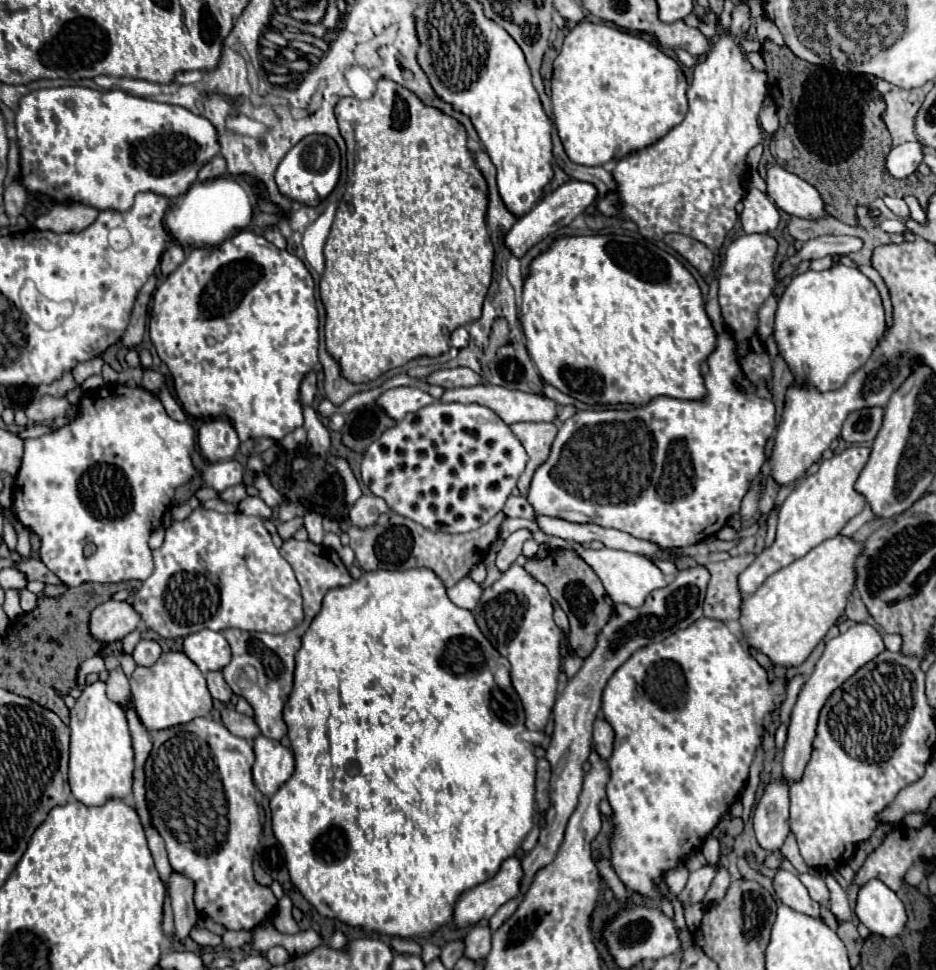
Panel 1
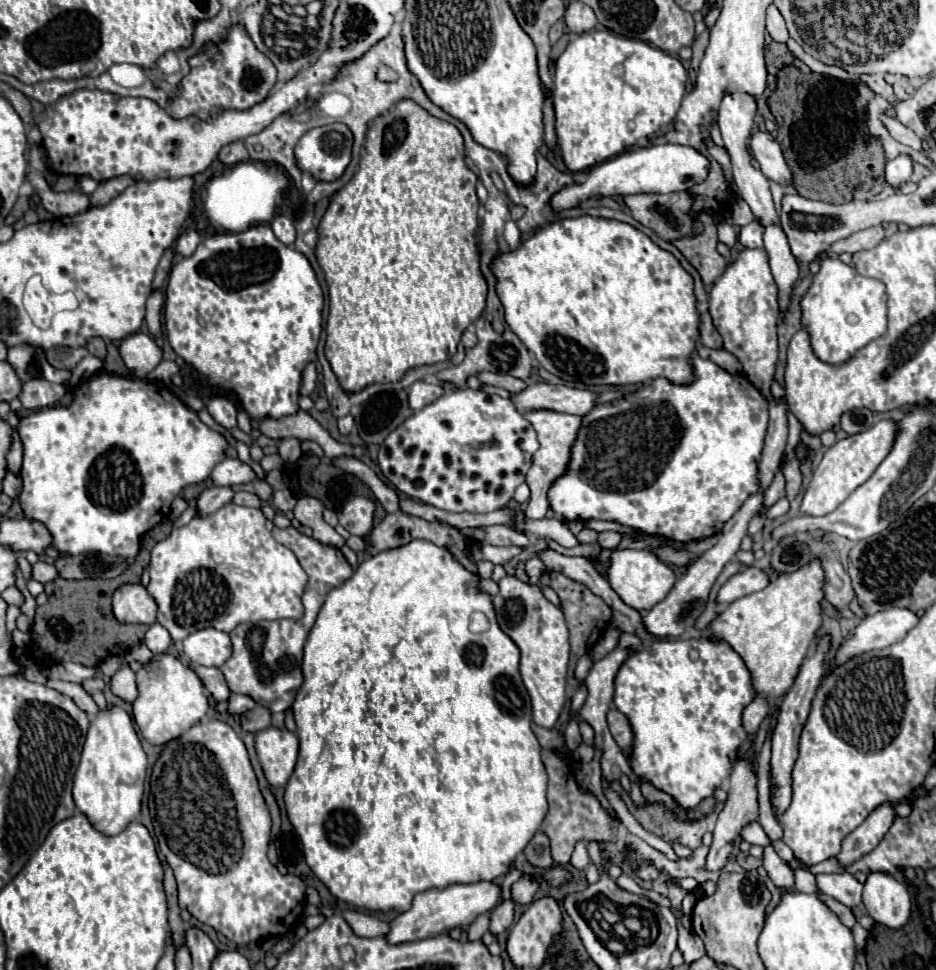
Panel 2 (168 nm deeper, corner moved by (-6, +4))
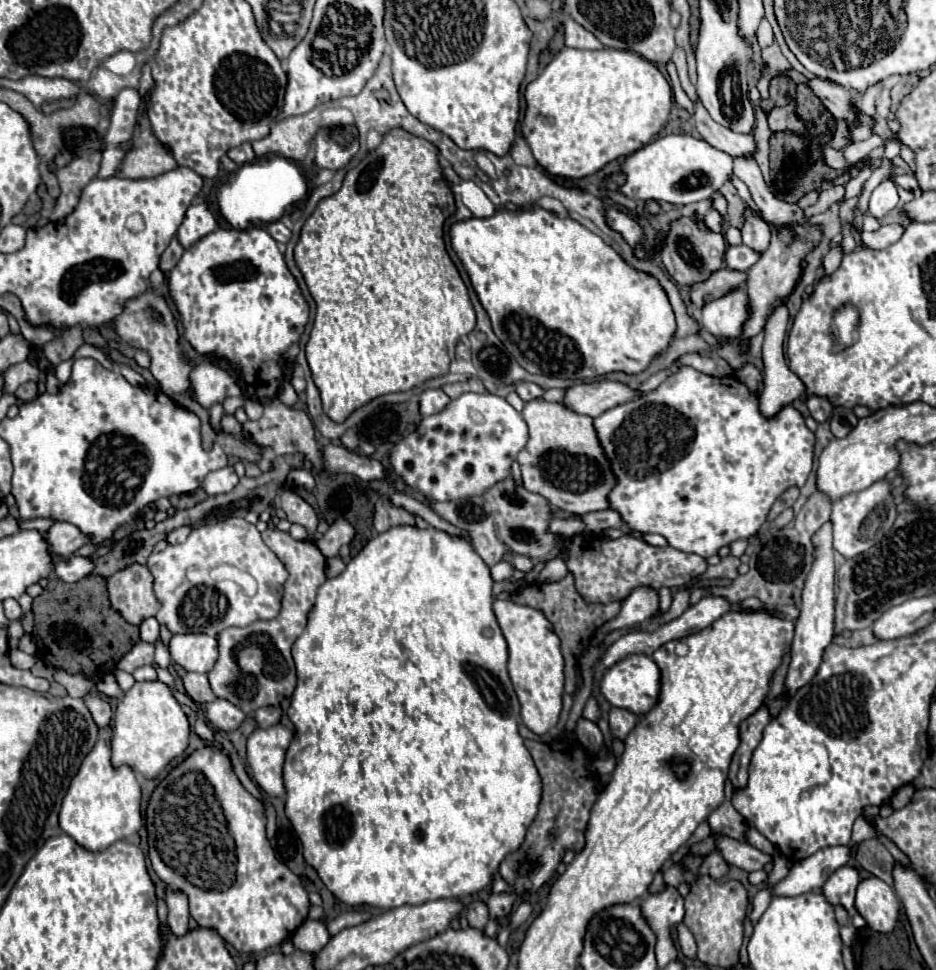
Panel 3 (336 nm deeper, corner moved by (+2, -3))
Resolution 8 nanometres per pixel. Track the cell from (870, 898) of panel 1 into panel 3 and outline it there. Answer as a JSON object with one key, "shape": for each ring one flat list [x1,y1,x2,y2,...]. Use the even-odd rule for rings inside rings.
{"shape":[[872,876,858,884,856,892,856,910,876,932,888,934,894,930,900,912,900,900,894,894,894,888,884,880]]}

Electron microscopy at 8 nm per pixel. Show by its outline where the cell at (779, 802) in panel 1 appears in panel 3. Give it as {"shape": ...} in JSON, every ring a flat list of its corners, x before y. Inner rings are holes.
{"shape":[[826,522,822,524,812,538,814,544,814,566,810,568,810,574,806,576,804,590,802,590,802,602,800,602,800,616,796,620,796,634,792,640,792,662,788,668,786,676,786,694,794,694,798,688,808,684,820,662,824,648,832,642,834,638,834,548,832,548,832,524]]}

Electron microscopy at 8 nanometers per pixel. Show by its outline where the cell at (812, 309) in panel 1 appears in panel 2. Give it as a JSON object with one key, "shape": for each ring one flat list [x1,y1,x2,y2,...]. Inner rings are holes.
{"shape":[[826,257,812,285,800,301,802,327,810,335,814,355,830,365,842,365,852,359,866,343,886,335,886,291,876,279,858,275,852,267,836,257]]}

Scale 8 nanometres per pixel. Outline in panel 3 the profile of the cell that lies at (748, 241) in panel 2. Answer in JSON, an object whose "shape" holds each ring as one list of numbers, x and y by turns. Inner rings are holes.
{"shape":[[740,244,740,246,730,246,730,248,726,250,726,256,724,256,726,266,728,266,730,270,740,270,740,272,746,272,754,262,758,262,758,258,760,258,760,254,754,252,754,250,750,250,750,248,744,246,744,244]]}

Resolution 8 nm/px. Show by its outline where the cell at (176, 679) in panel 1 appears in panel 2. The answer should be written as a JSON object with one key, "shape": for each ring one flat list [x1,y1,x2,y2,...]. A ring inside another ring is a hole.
{"shape":[[170,653,154,655,148,663,144,663,136,673,136,683,140,695,132,705,132,715,140,733,154,745,178,737,182,731,196,725,210,709,208,695,198,673]]}

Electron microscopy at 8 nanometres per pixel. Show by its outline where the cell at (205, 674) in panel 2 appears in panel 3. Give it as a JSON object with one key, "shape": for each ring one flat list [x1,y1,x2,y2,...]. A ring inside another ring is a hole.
{"shape":[[188,672,184,678,184,688,186,688,186,694,196,702,196,704,206,704,206,702,212,702,216,696,214,692,210,690,210,684,208,684,208,678,206,674,194,674,194,672]]}

